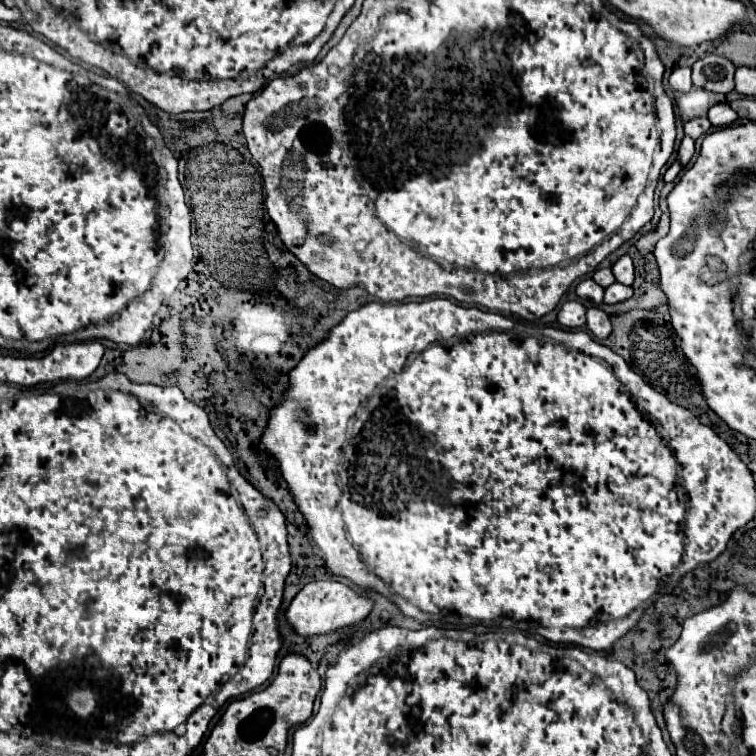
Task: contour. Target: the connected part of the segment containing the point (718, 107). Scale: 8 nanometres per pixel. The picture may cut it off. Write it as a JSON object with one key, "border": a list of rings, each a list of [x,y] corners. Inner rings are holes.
{"border":[[[715,104],[709,108],[709,114],[707,114],[711,126],[715,128],[723,128],[723,126],[729,126],[737,120],[737,114],[735,110],[729,108],[729,104]]]}

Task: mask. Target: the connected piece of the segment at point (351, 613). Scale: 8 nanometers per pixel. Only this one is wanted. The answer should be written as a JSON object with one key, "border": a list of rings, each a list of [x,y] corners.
{"border":[[[309,582],[289,604],[289,608],[285,610],[285,620],[291,624],[291,628],[303,636],[319,636],[319,634],[333,634],[339,632],[343,628],[351,628],[355,624],[359,624],[369,612],[371,612],[373,602],[357,596],[349,586],[341,584],[341,582]]]}

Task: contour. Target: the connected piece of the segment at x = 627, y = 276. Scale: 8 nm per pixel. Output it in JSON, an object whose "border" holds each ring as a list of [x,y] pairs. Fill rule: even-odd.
{"border":[[[623,254],[623,256],[613,264],[611,270],[613,270],[617,282],[621,282],[621,284],[633,284],[633,262],[631,262],[629,254]]]}

